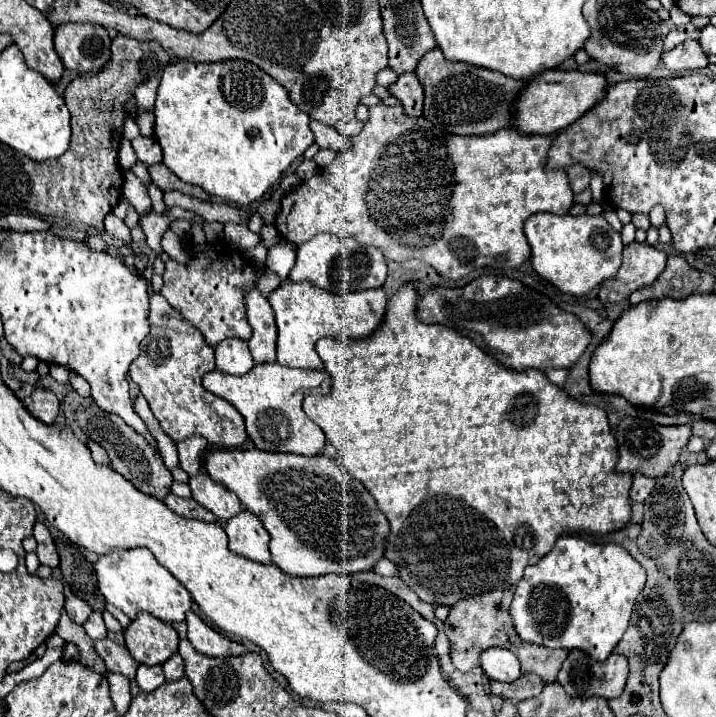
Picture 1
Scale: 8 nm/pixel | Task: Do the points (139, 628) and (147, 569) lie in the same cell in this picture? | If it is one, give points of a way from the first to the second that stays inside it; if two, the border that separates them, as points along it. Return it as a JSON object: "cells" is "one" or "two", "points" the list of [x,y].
{"cells":"two","points":[[132,620],[136,619],[141,612],[148,612],[154,615],[154,617],[172,624]]}

